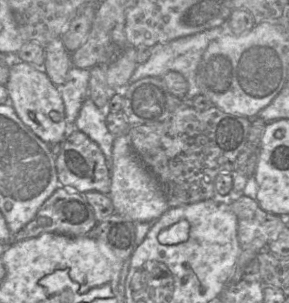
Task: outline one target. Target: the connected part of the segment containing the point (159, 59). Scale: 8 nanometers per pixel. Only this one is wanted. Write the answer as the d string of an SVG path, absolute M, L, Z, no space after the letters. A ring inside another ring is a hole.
M229 20L221 26L206 30L197 34L177 38L167 43L156 44L151 48L151 54L145 63L137 65L134 73L128 81L128 84L134 83L145 77L162 77L169 71L180 73L188 82L188 90L183 100L183 103L189 103L192 99L201 95L200 88L197 85L196 74L197 68L201 62L202 56L208 47L209 43L225 35L232 34Z

